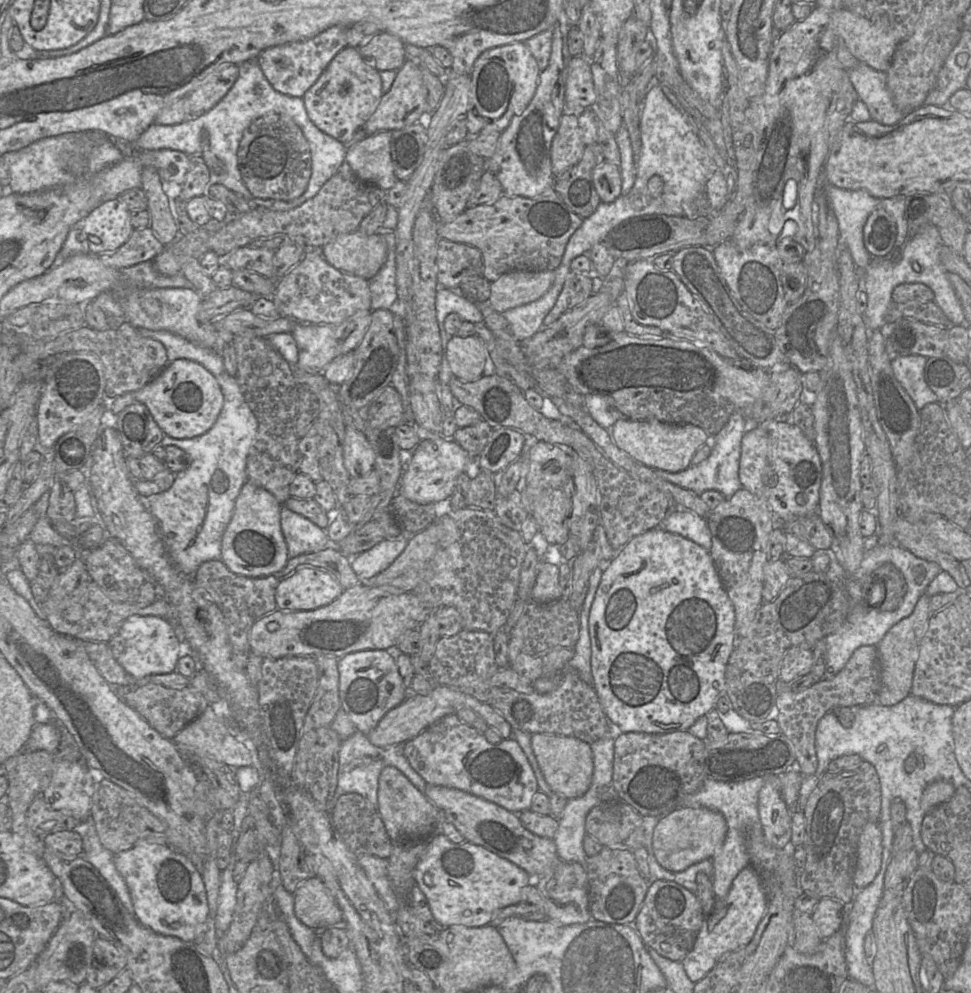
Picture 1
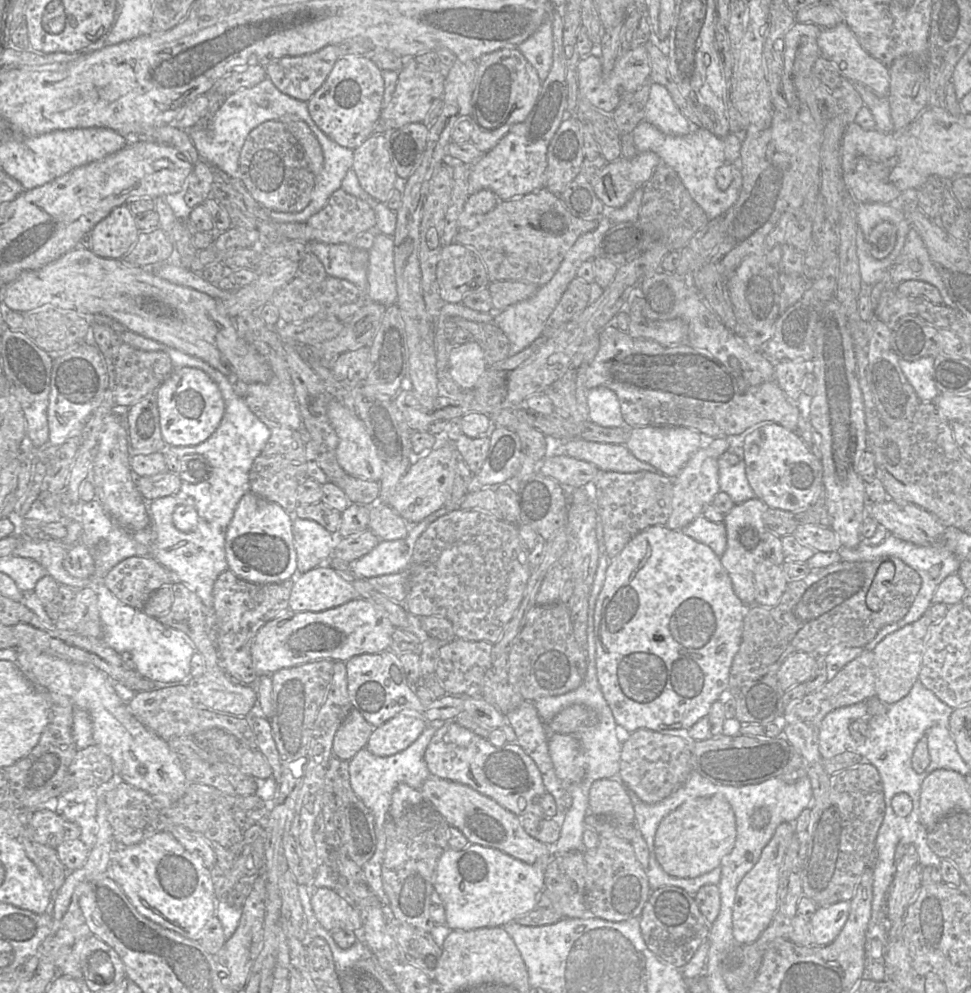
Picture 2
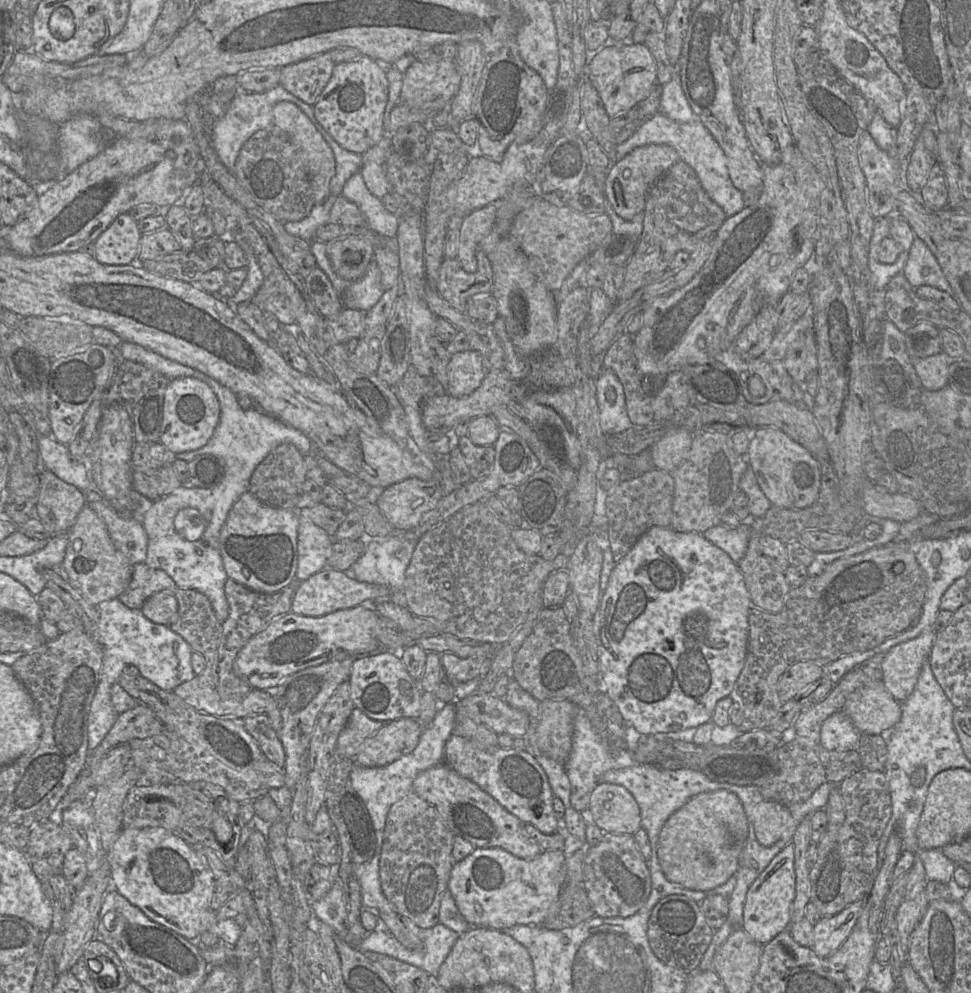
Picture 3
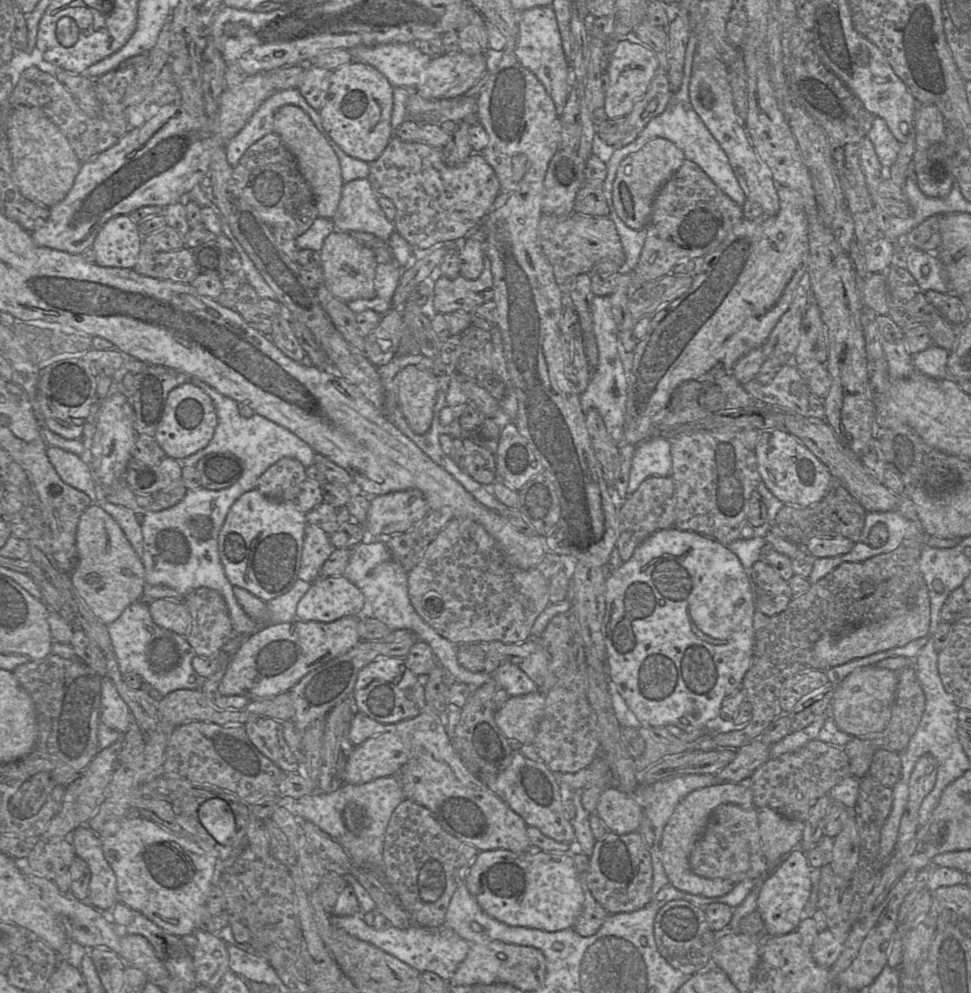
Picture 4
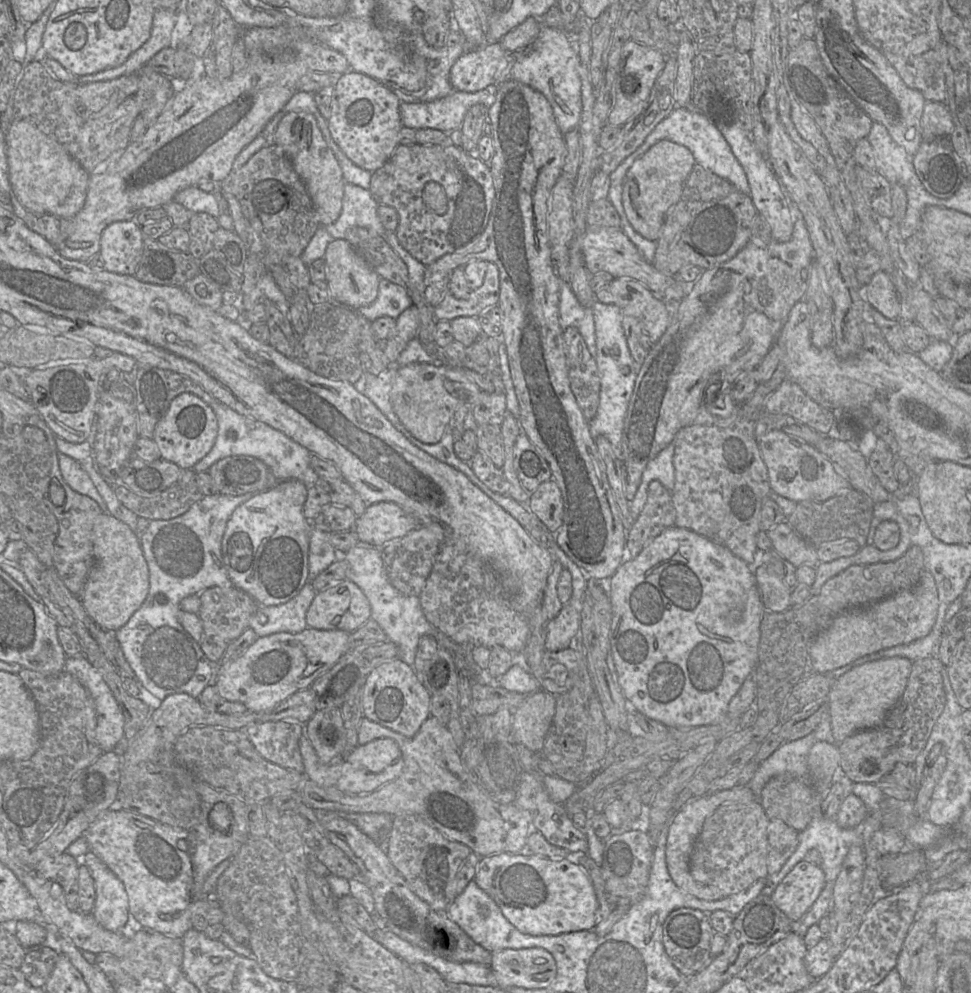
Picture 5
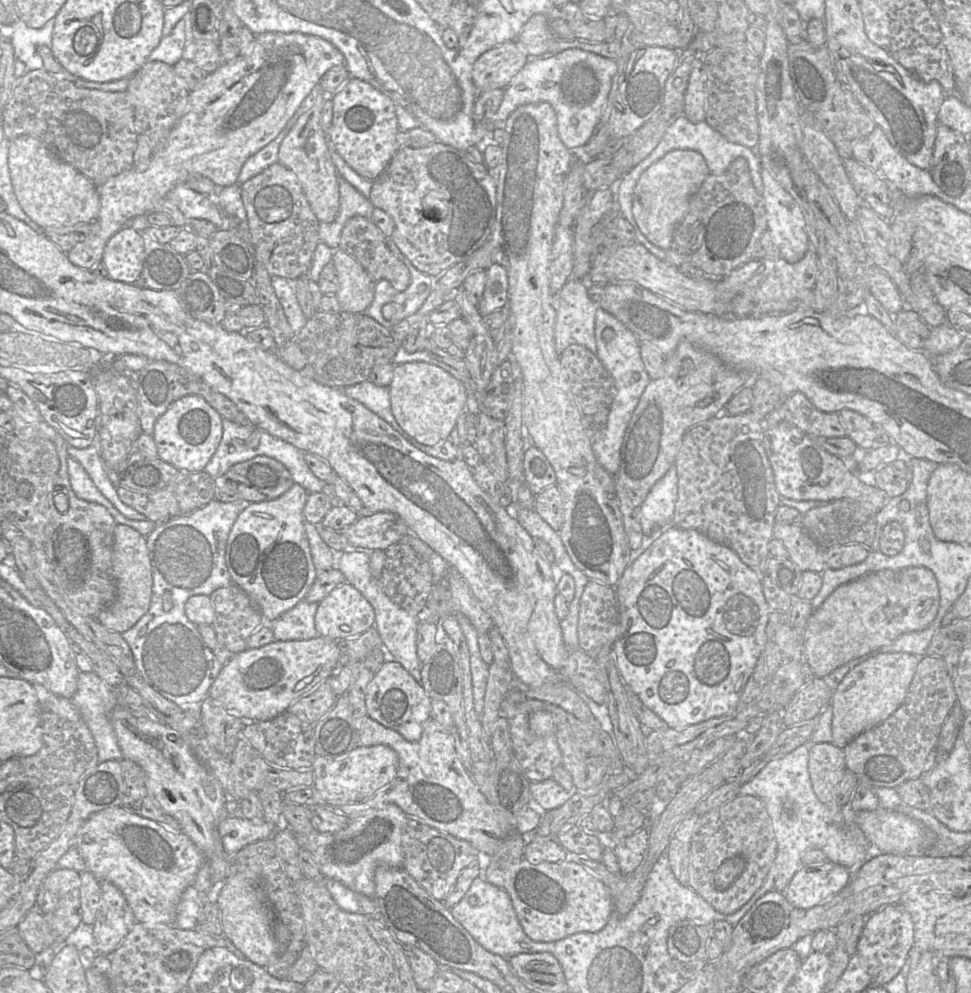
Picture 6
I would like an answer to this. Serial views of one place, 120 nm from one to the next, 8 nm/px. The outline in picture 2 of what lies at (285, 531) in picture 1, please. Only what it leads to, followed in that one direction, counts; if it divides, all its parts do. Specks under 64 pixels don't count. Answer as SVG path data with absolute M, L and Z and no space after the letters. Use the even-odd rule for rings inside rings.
M293 517L292 532L299 574L330 560L336 541L335 535L313 520L298 517Z

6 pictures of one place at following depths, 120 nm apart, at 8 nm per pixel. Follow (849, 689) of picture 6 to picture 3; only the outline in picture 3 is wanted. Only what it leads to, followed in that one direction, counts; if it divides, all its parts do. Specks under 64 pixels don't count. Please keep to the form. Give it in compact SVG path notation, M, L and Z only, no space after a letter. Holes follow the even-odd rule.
M882 681L858 688L847 698L842 710L860 733L870 735L881 735L884 731L892 729L901 718L901 703L894 699Z

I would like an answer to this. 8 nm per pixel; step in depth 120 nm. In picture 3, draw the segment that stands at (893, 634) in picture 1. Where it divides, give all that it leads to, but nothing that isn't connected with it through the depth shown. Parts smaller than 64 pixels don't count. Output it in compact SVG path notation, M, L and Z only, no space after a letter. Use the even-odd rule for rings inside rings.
M934 626L926 628L916 638L899 643L885 653L881 663L882 682L896 701L902 703L914 690L935 635Z

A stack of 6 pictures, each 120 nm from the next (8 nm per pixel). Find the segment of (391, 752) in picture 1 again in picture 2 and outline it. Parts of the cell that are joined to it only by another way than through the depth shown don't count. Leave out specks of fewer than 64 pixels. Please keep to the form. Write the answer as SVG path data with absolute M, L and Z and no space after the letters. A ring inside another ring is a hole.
M427 724L420 736L405 750L386 757L372 754L367 748L362 748L349 762L350 784L354 793L364 802L374 817L377 849L386 850L385 823L389 817L392 793L400 783L420 789L431 773L424 759L425 751L441 725Z

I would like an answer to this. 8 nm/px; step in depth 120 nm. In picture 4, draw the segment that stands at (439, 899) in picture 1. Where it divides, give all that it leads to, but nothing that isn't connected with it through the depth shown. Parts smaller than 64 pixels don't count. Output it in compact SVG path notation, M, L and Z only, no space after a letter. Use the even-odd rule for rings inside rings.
M479 851L463 883L486 914L511 926L549 932L572 928L583 909L582 884L572 854Z

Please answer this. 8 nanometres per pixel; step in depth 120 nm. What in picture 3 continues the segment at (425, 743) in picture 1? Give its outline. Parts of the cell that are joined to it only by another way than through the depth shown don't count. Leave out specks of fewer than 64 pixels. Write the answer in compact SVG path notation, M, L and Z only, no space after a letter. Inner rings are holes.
M452 734L445 744L441 763L476 783L523 824L531 824L544 834L559 831L559 821L553 809L554 795L547 775L528 750L486 749L474 741Z

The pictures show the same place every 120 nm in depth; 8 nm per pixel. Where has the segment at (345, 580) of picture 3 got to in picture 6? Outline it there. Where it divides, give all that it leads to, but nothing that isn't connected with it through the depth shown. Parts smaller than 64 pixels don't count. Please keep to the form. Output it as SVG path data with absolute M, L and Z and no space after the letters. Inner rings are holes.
M344 582L318 603L314 620L319 635L339 641L375 626L375 612L359 590Z

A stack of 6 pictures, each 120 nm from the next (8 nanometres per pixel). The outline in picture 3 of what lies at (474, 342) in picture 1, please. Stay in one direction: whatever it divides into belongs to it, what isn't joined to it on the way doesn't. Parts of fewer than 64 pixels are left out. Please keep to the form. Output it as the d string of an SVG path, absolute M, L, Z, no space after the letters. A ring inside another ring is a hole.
M466 350L451 355L447 365L447 376L447 394L455 398L470 395L481 385L486 376L481 354Z

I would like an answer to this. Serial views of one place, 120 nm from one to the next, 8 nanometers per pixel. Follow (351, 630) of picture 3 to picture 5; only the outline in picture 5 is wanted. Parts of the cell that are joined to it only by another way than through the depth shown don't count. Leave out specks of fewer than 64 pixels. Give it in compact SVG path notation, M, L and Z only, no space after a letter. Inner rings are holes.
M306 628L299 633L279 632L259 637L236 660L219 670L214 685L221 698L240 702L248 711L273 709L292 694L309 689L348 650L350 633Z

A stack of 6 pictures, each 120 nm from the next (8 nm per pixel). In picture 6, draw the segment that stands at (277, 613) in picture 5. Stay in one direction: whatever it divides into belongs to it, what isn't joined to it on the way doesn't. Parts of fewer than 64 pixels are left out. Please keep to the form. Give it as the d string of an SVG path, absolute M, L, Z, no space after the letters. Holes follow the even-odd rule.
M302 600L276 620L267 623L275 640L309 640L317 637L319 634L314 620L317 608L318 603Z

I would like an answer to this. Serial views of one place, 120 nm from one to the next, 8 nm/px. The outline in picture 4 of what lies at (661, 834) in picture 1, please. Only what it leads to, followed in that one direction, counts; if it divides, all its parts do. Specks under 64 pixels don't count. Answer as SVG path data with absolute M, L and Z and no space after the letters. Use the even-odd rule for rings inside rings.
M721 783L692 792L675 808L663 831L660 860L670 883L676 889L689 894L711 898L723 896L734 888L735 883L729 880L707 879L694 874L689 862L694 844L702 834L711 813L719 805L727 803L750 810L754 807L752 792L745 783Z

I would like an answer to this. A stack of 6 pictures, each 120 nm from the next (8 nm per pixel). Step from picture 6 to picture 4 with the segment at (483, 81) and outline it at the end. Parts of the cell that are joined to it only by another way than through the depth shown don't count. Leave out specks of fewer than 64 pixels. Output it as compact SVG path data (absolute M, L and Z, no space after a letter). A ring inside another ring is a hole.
M462 51L432 58L414 89L427 100L453 99L464 95L487 70L488 51L468 55Z

